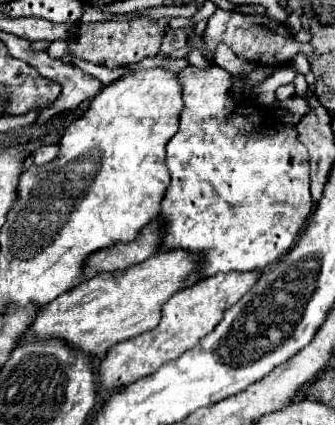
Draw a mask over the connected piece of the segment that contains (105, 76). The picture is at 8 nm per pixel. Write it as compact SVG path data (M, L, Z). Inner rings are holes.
M72 57L72 63L74 63L76 67L80 67L82 71L86 71L86 73L98 77L104 85L110 85L110 81L120 79L120 77L126 77L126 75L132 73L132 69L126 69L126 67L122 67L122 69L106 69L106 67L100 67L100 65L82 61L82 59L78 59L78 57Z

